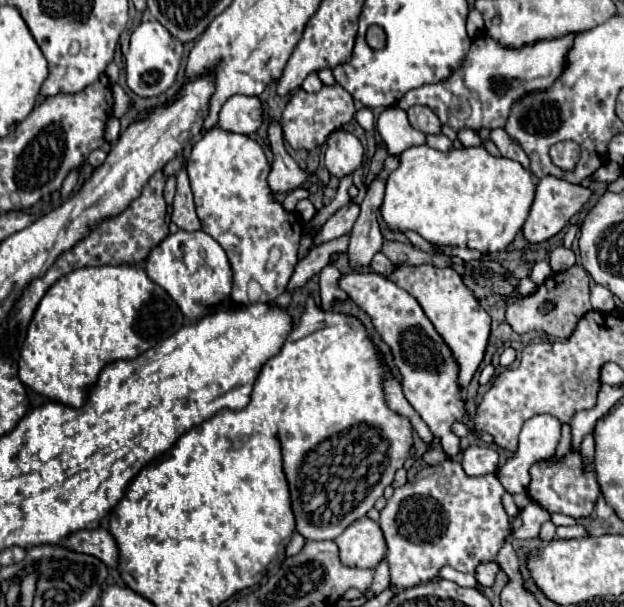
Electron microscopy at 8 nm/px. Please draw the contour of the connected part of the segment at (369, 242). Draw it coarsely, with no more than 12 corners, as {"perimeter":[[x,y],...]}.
{"perimeter":[[388,157],[384,171],[360,203],[348,247],[350,267],[368,267],[382,249],[378,209],[384,181],[398,167]]}

